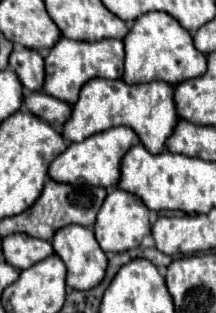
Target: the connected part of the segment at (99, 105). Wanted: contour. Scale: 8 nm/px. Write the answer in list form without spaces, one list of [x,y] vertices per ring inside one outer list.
[[[93,78],[81,88],[79,100],[73,104],[73,112],[63,124],[63,138],[65,142],[83,142],[95,132],[113,126],[129,126],[151,154],[159,154],[165,150],[165,140],[173,132],[175,124],[177,114],[173,106],[173,86],[169,86],[167,82],[157,80],[151,84],[147,82],[129,86],[123,80]]]

